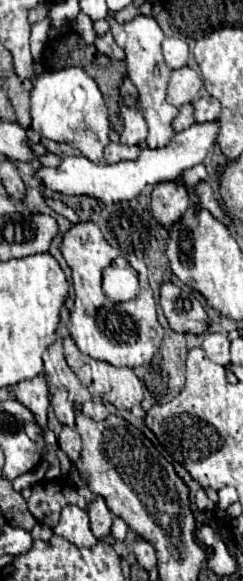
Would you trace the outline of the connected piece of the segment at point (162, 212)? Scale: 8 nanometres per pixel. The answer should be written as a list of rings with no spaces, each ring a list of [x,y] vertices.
[[[177,181],[157,183],[155,189],[153,189],[153,193],[151,193],[151,211],[153,211],[153,217],[161,225],[165,225],[167,229],[177,219],[181,219],[181,215],[187,211],[189,205],[191,205],[189,193]]]

